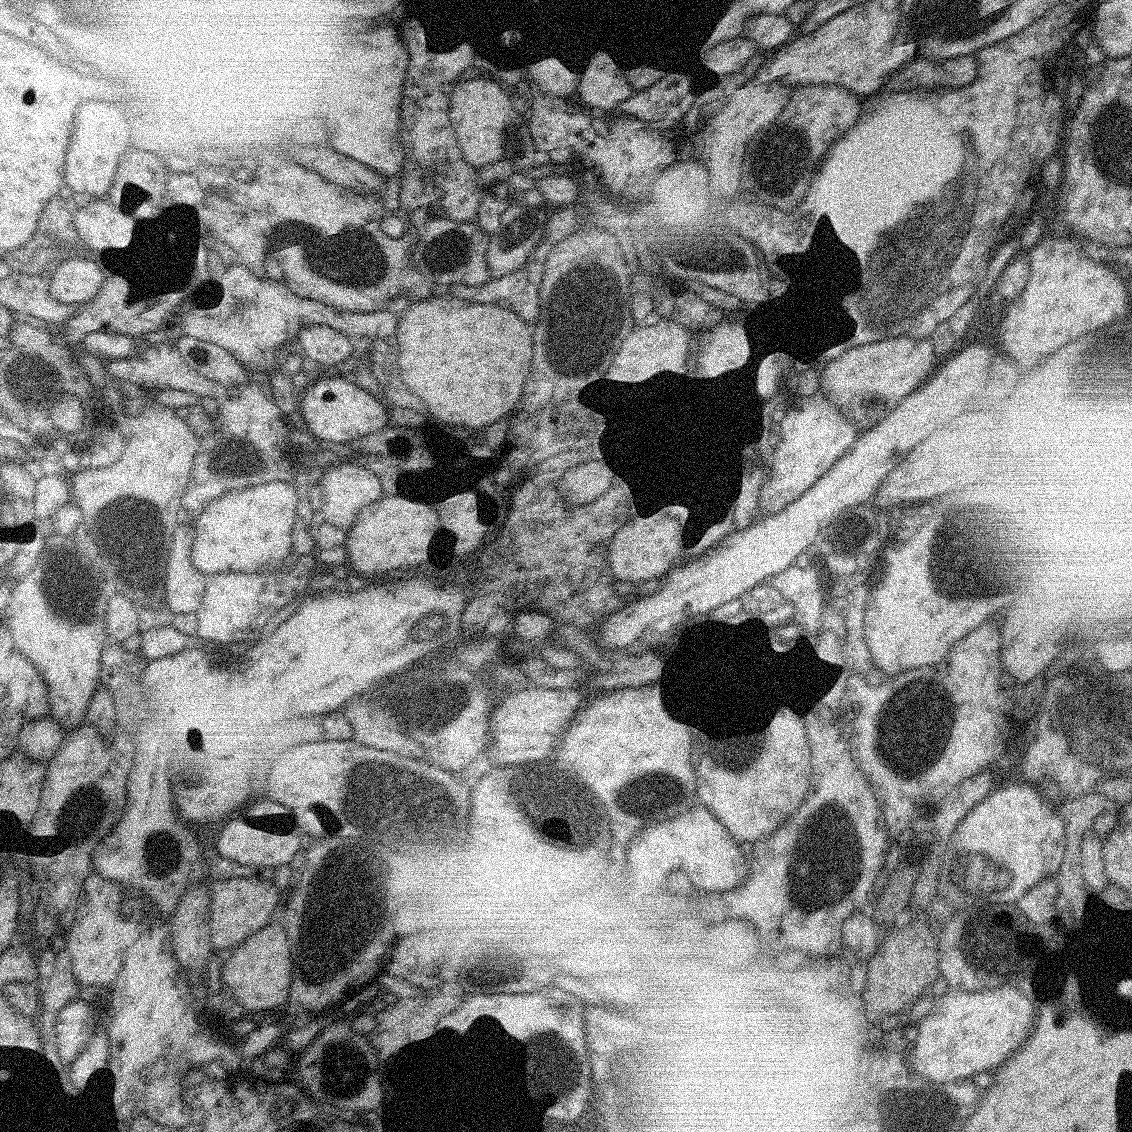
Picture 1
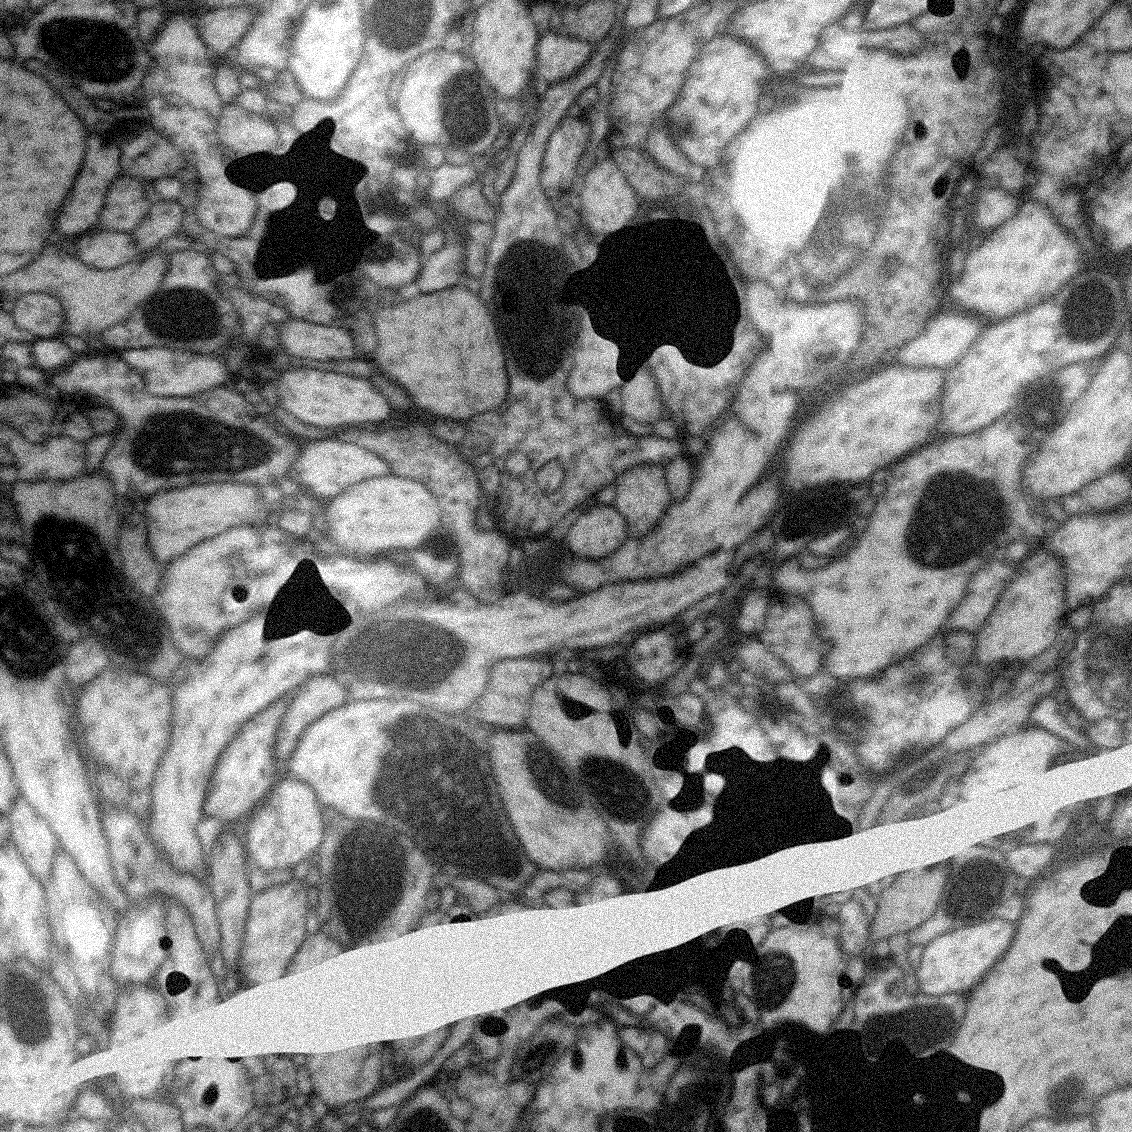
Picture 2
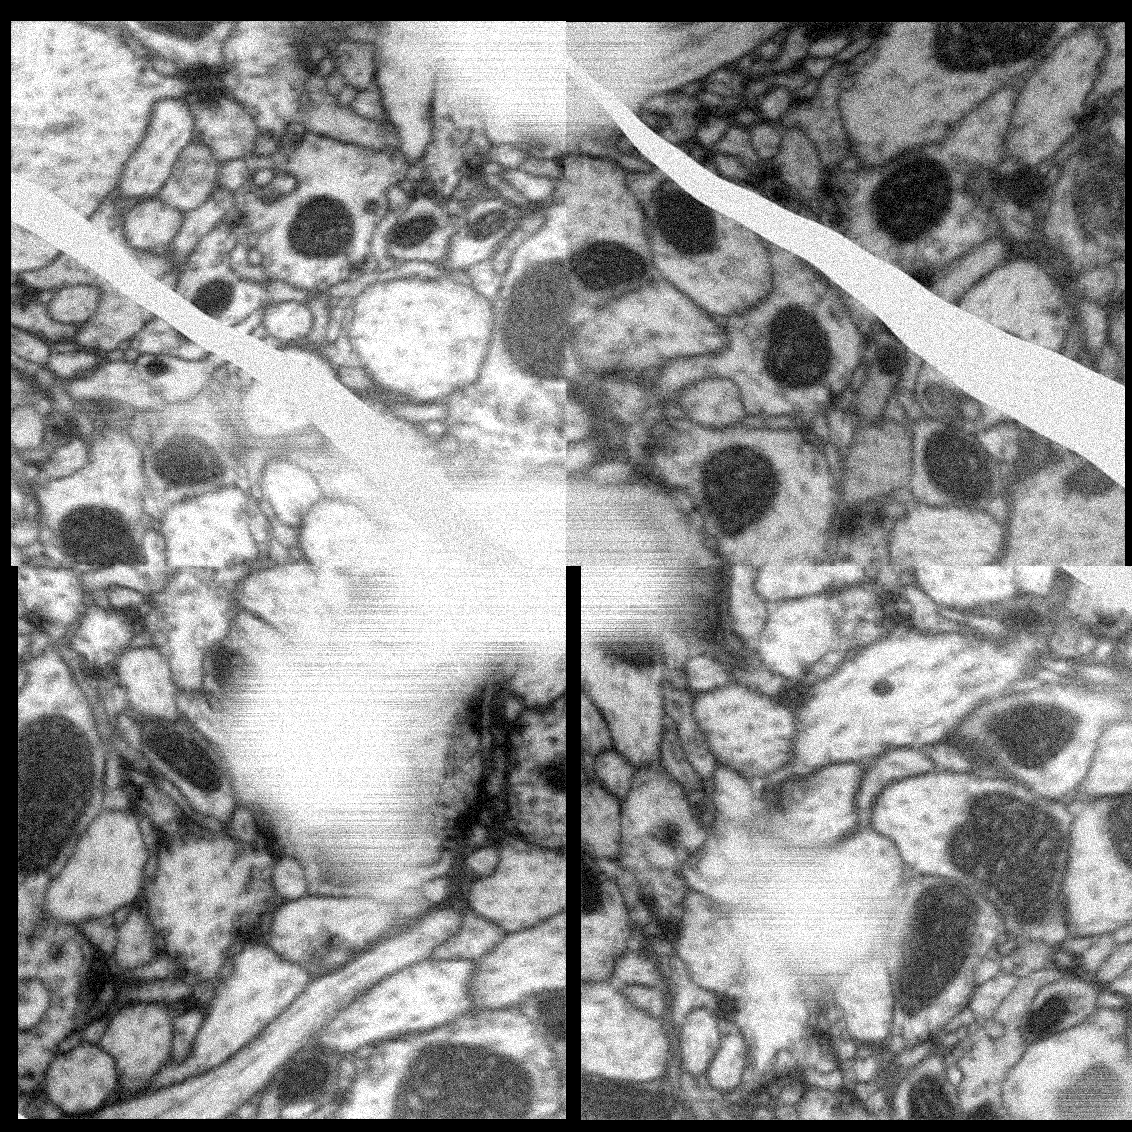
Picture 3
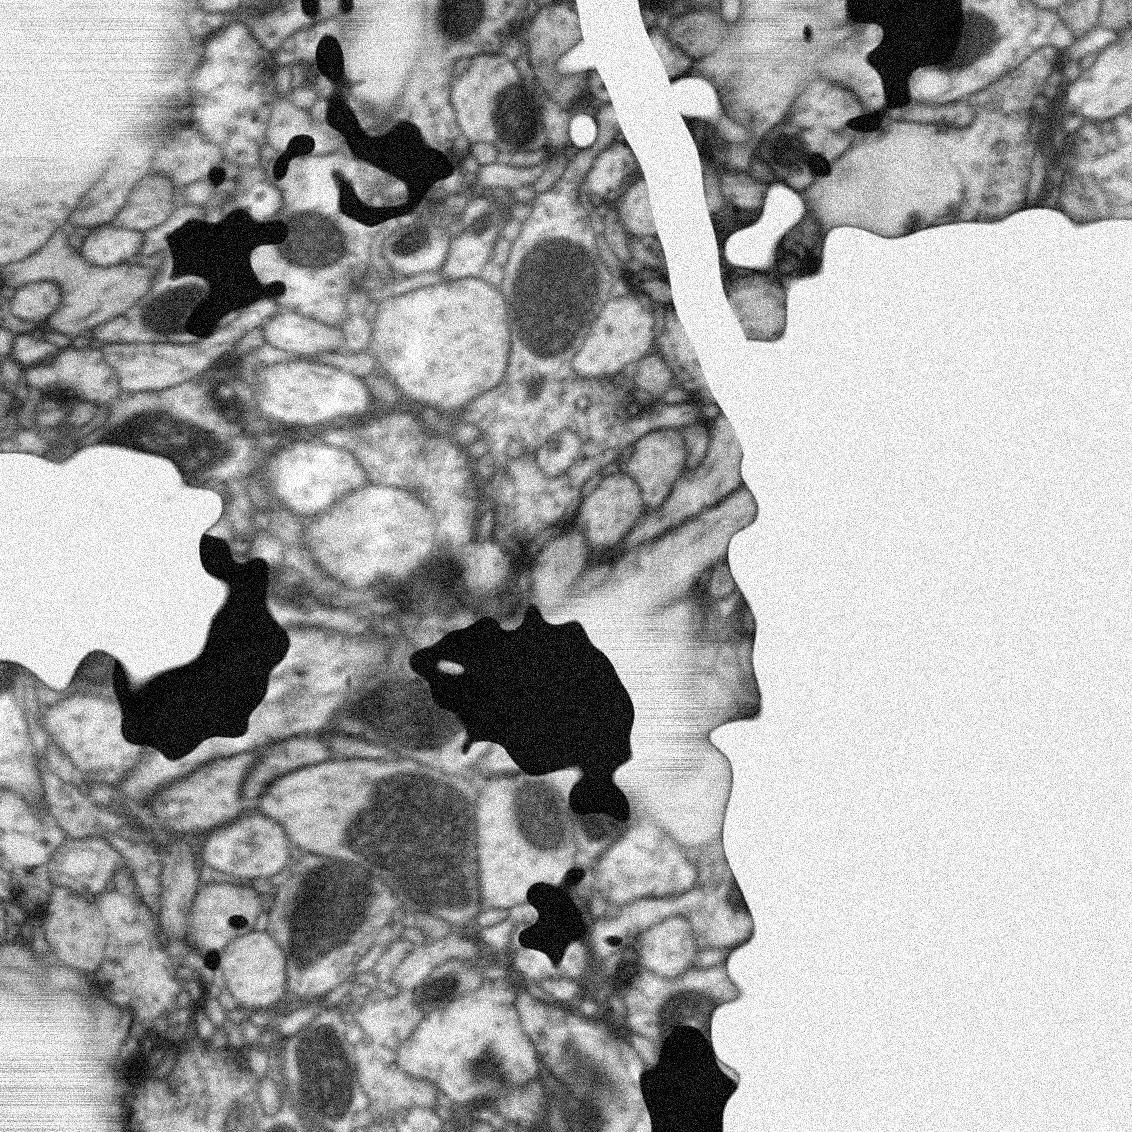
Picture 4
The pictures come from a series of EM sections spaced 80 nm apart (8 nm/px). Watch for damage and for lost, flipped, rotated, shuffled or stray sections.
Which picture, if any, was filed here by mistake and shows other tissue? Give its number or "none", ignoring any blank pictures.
none

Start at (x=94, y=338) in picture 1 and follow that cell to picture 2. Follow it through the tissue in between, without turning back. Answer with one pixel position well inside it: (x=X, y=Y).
(x=49, y=353)

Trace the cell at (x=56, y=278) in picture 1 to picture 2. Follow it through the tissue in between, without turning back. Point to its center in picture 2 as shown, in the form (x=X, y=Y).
(x=38, y=313)

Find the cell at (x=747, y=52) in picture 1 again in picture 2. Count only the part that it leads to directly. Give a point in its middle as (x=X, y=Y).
(x=643, y=10)

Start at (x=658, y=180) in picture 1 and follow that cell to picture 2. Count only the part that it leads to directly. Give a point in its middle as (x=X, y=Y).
(x=607, y=201)

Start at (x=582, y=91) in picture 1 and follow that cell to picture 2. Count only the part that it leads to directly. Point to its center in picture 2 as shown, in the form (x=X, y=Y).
(x=557, y=58)

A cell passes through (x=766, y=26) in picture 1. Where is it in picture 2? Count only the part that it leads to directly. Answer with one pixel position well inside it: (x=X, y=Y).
(x=674, y=0)

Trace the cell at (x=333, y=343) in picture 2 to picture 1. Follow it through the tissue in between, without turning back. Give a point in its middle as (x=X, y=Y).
(x=324, y=345)

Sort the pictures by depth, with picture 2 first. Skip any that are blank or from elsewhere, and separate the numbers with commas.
2, 4, 3, 1

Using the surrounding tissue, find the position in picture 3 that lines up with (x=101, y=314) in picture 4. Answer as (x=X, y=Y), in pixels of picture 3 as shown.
(x=133, y=327)

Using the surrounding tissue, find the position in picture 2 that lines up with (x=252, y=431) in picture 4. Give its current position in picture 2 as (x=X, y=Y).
(x=279, y=431)

